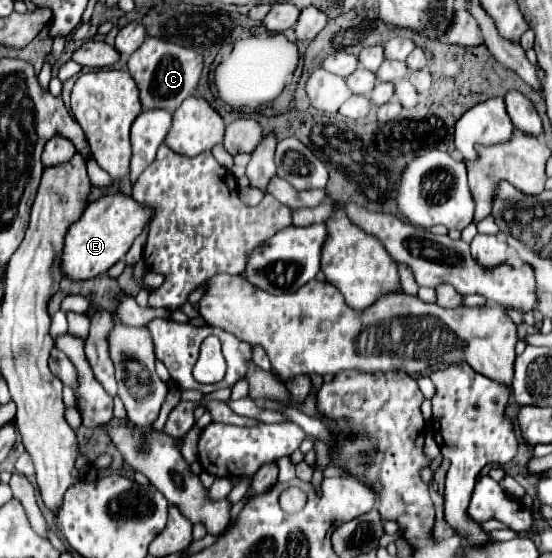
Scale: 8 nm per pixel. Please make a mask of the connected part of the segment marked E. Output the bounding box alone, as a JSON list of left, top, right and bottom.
[61,194,149,282]

